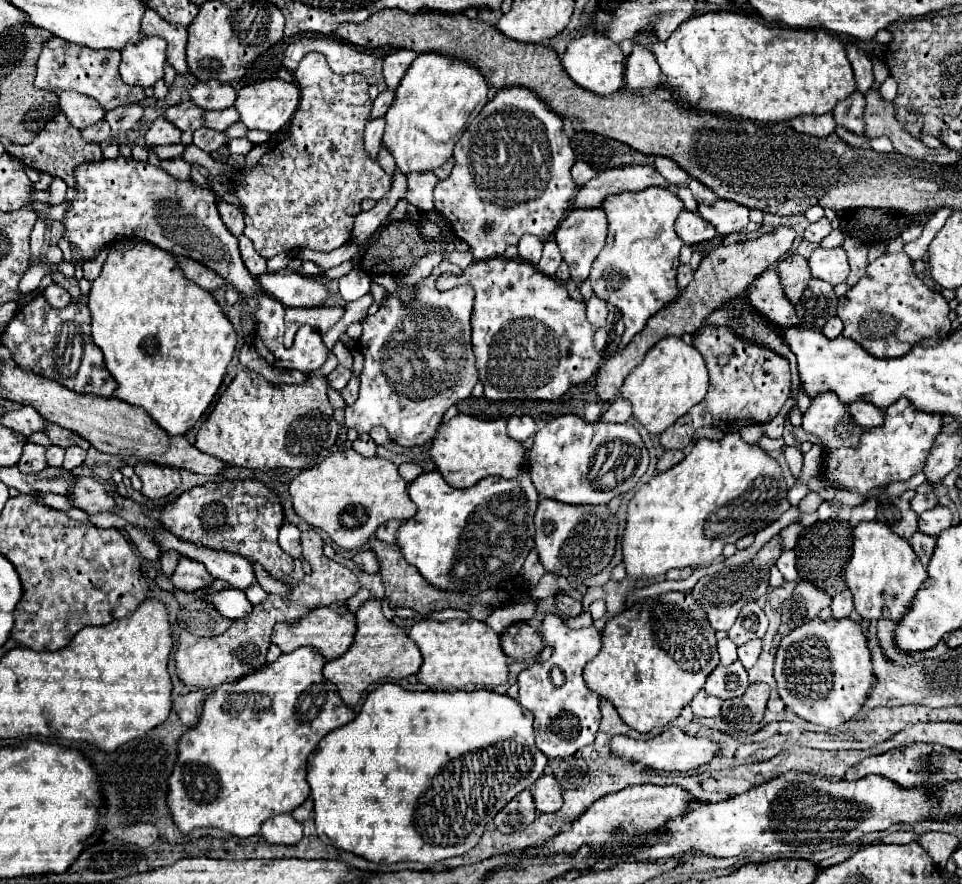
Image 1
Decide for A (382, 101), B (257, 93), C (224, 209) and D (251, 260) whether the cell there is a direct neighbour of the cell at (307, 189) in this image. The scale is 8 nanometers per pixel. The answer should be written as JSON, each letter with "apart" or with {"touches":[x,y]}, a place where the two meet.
{"A":{"touches":[369,111]},"B":{"touches":[296,108]},"C":{"touches":[243,221]},"D":{"touches":[254,246]}}

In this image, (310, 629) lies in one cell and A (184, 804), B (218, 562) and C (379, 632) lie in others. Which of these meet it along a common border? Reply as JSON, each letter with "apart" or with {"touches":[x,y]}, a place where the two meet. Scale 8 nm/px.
{"A":{"touches":[310,647]},"B":"apart","C":{"touches":[350,644]}}

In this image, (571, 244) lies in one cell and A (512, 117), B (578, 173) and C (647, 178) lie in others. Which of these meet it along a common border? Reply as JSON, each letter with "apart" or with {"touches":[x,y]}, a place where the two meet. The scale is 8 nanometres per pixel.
{"A":{"touches":[560,222]},"B":"apart","C":{"touches":[584,208]}}

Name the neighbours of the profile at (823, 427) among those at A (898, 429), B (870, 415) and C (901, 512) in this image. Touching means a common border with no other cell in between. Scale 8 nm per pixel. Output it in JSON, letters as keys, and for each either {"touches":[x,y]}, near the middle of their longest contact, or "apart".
{"A":{"touches":[848,446]},"B":{"touches":[853,417]},"C":"apart"}

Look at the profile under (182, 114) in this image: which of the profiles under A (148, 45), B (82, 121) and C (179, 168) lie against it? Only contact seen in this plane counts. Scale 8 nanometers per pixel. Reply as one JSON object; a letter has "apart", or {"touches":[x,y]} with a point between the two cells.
{"A":"apart","B":"apart","C":"apart"}

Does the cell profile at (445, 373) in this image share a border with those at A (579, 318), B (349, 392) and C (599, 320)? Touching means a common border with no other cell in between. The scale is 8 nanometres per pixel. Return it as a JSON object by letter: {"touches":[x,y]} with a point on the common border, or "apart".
{"A":{"touches":[471,309]},"B":{"touches":[357,393]},"C":"apart"}

